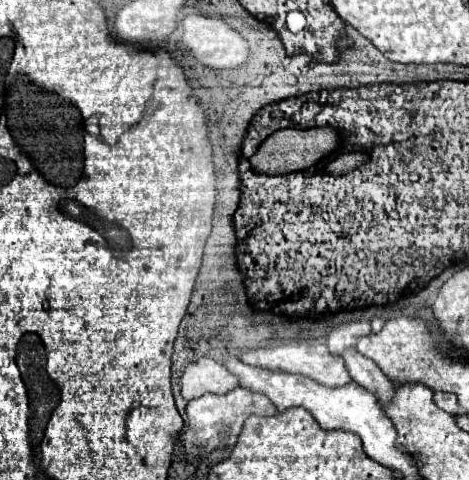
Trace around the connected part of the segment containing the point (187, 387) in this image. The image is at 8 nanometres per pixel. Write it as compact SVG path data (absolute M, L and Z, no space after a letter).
M200 357L198 361L190 363L180 377L180 391L186 401L198 399L206 393L228 393L238 385L236 377L224 369L218 361L210 357Z

